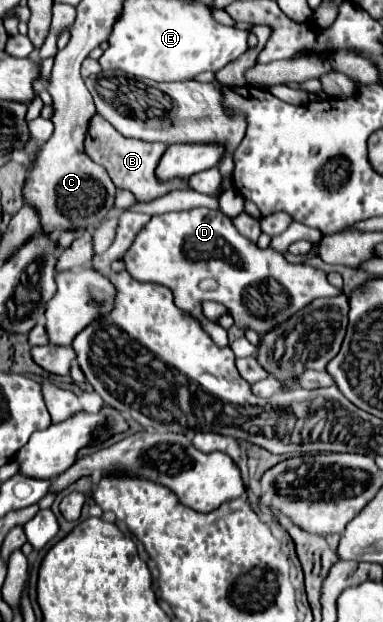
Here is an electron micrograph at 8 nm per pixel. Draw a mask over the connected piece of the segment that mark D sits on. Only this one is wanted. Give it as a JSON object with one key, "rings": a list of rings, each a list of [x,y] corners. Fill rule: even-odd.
{"rings":[[[206,207],[152,217],[132,241],[128,253],[124,253],[124,263],[134,279],[162,283],[172,289],[176,305],[200,319],[220,348],[229,345],[227,330],[202,315],[202,301],[222,303],[240,329],[250,327],[262,335],[314,299],[342,293],[342,289],[328,283],[322,269],[306,263],[288,263],[282,253],[260,249],[236,231],[230,217]]]}

